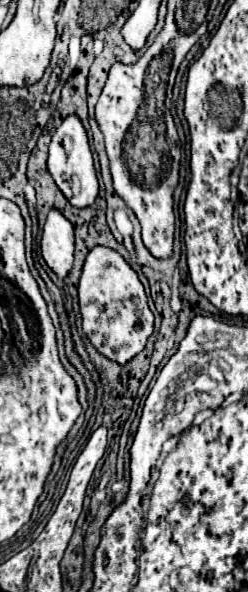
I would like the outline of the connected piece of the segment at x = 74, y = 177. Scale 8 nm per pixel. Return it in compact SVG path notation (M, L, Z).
M71 114L63 120L63 124L55 130L53 140L49 144L49 160L47 168L59 186L59 190L65 194L65 198L75 206L75 208L85 208L91 206L99 194L99 182L97 182L97 172L93 166L93 156L87 140L87 132L79 120L77 114Z

